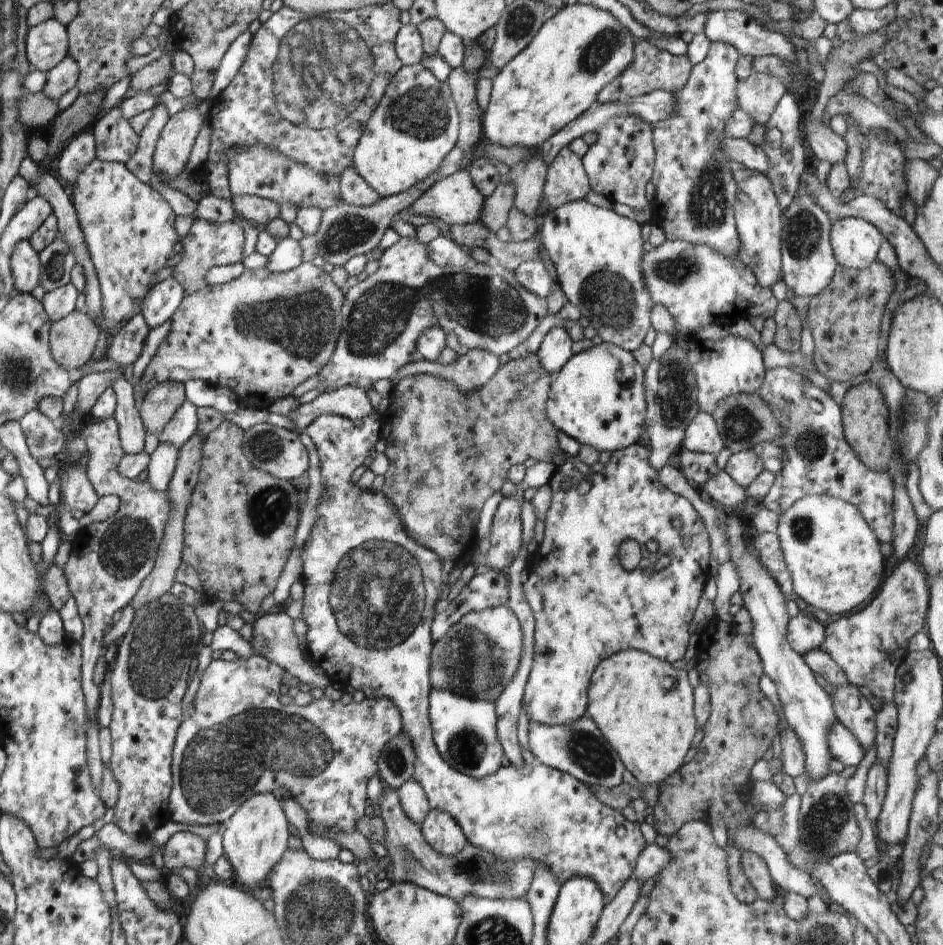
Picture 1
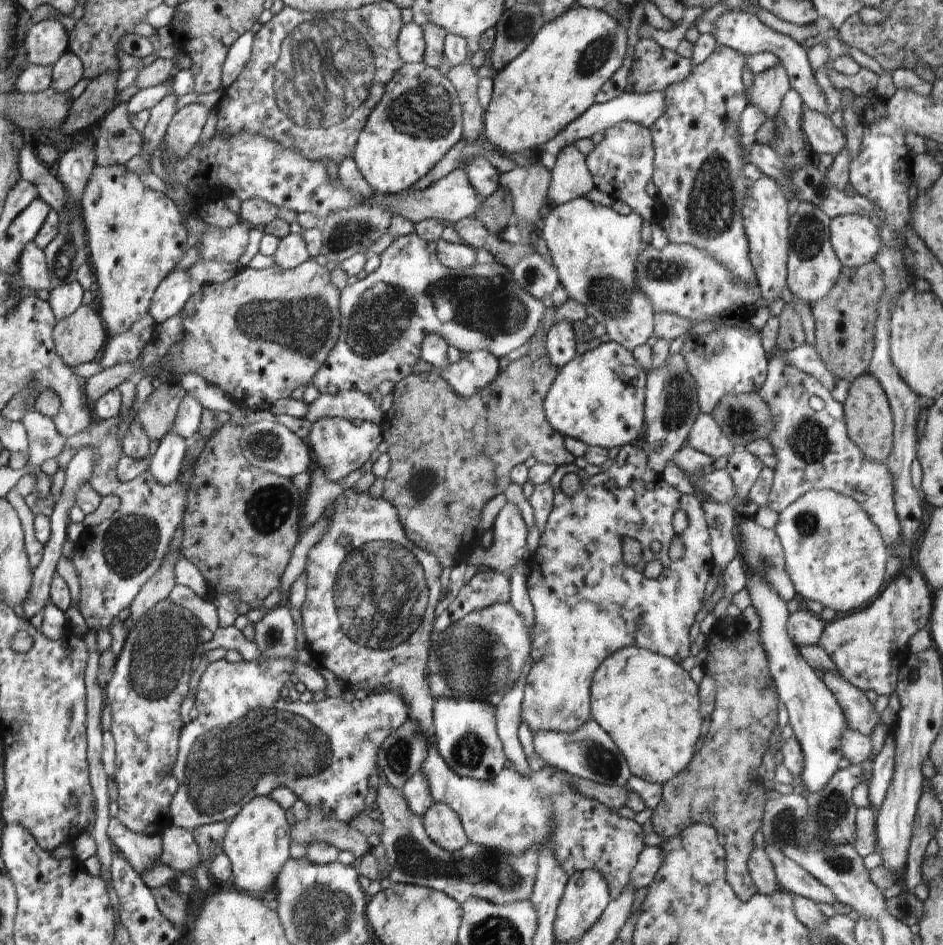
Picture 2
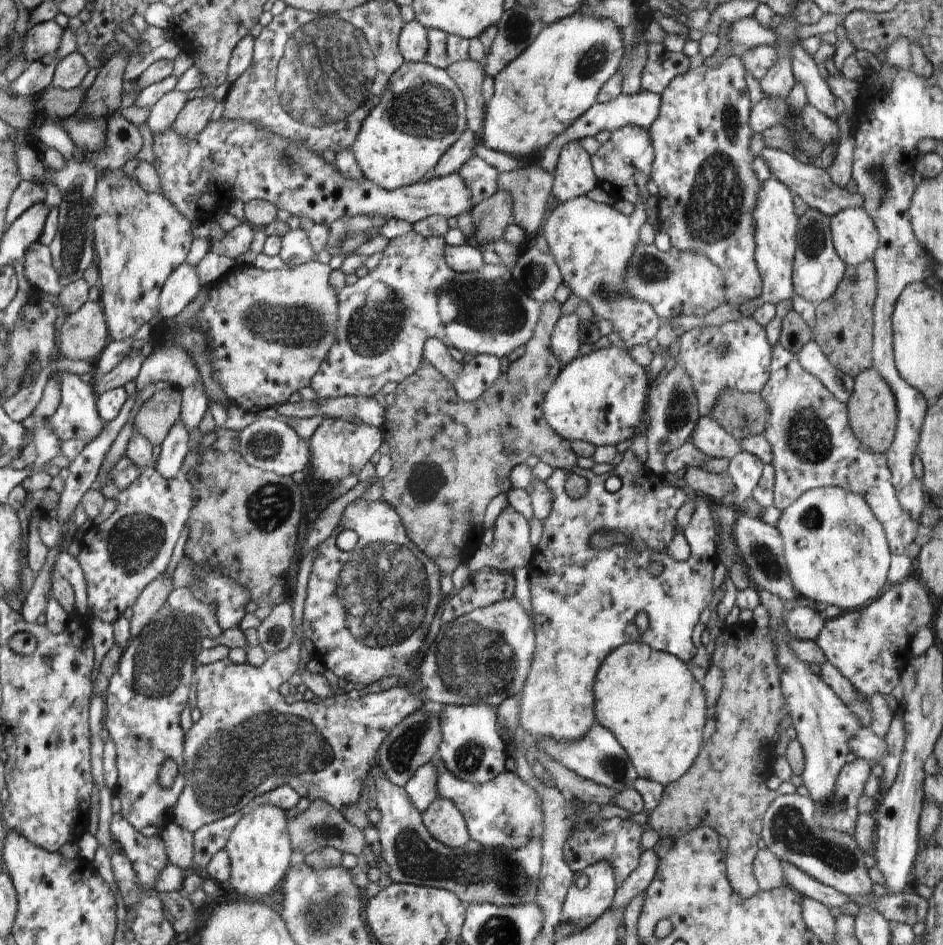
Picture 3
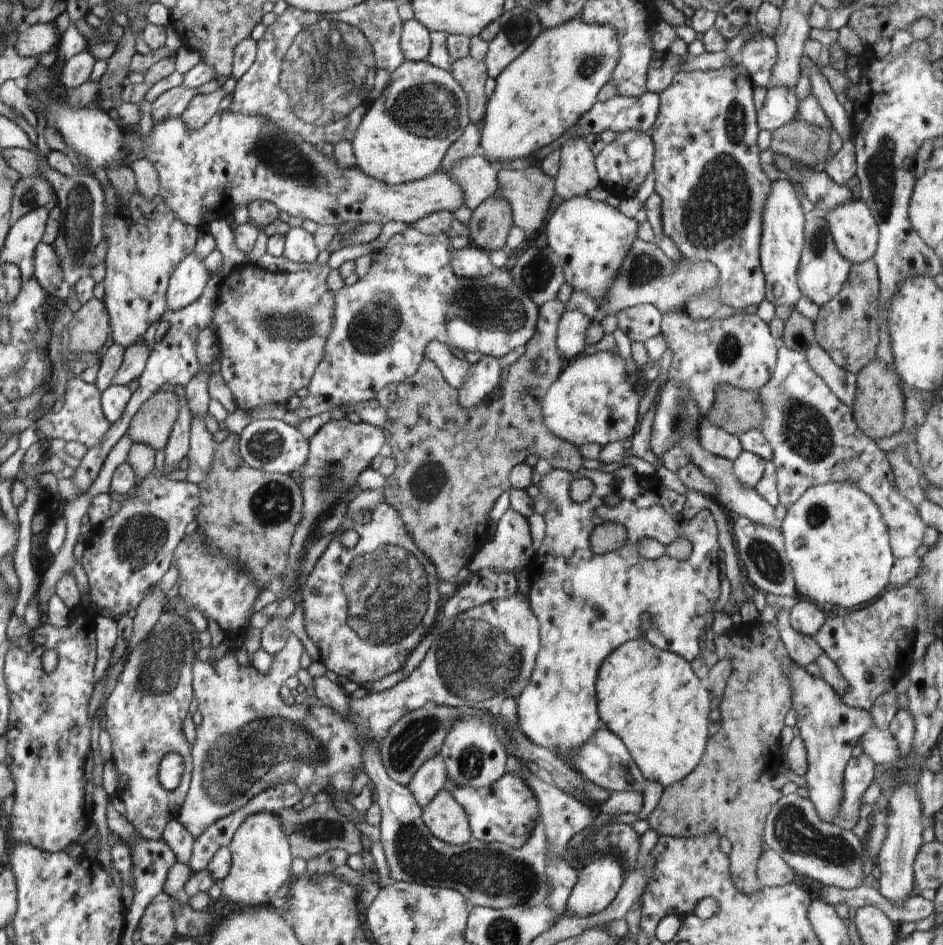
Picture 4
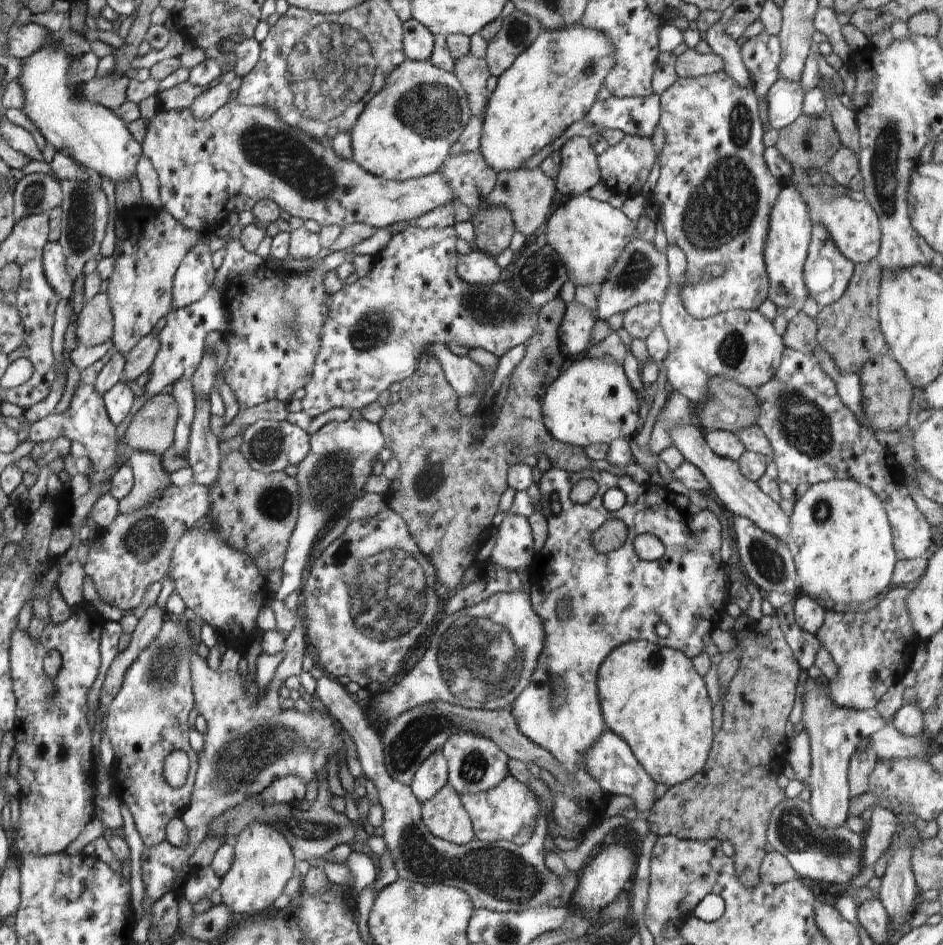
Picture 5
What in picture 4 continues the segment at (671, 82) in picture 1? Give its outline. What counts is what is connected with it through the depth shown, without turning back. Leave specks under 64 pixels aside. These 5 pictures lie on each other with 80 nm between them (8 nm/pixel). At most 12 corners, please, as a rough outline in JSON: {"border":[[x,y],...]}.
{"border":[[655,50],[645,82],[657,95],[670,86],[684,56]]}

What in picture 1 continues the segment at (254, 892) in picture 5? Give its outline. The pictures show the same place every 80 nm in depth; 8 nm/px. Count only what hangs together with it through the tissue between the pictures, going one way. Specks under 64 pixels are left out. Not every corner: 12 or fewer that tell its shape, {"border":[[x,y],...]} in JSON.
{"border":[[273,793],[230,817],[223,852],[248,888],[267,880],[288,849],[288,821]]}

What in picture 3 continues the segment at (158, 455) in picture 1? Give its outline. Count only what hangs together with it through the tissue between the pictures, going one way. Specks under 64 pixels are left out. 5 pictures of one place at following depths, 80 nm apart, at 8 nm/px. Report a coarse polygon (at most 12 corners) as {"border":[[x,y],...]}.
{"border":[[179,421],[162,442],[153,465],[167,479],[181,476],[190,452]]}

